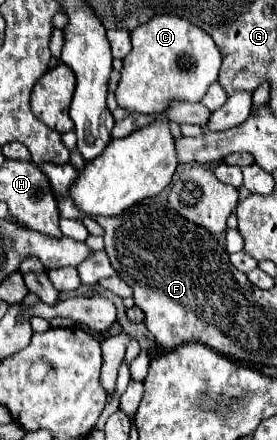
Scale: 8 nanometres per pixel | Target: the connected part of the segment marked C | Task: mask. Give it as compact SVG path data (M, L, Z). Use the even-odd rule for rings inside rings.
M154 16L130 32L132 52L124 58L116 100L120 106L144 114L160 116L168 100L200 102L206 88L216 82L220 70L220 50L214 40L194 24L178 16Z

